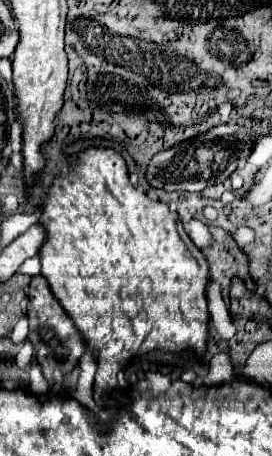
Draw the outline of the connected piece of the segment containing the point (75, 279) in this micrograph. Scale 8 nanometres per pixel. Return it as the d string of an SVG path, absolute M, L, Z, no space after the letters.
M91 148L85 150L79 156L79 164L71 168L71 172L67 176L59 174L51 186L49 198L43 204L43 216L41 216L41 224L47 230L47 240L41 246L41 274L47 278L49 288L53 292L53 296L59 300L59 304L65 308L65 312L71 316L71 320L75 322L77 330L81 332L85 346L89 350L93 350L97 354L97 376L95 376L95 402L99 406L105 406L103 396L111 396L119 386L117 386L117 370L127 366L135 356L145 356L153 350L161 350L161 352L183 352L183 350L193 350L197 358L203 358L205 350L207 350L207 340L209 340L209 310L207 310L207 284L211 280L209 276L209 264L203 256L203 252L199 248L193 246L193 242L189 240L189 236L183 230L181 220L171 214L167 204L161 202L153 202L147 198L145 192L137 190L135 186L131 186L129 176L127 176L127 166L125 160L109 150L109 148Z

